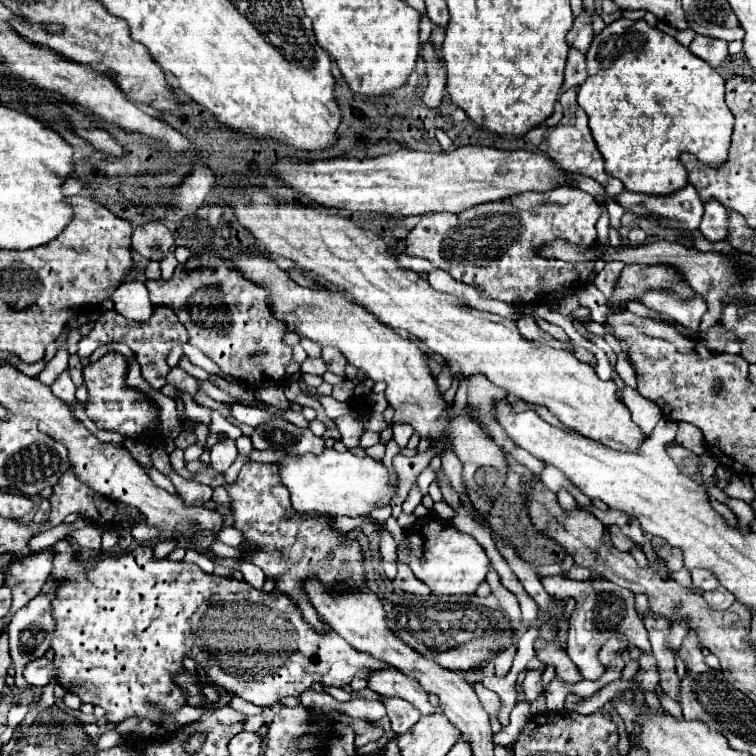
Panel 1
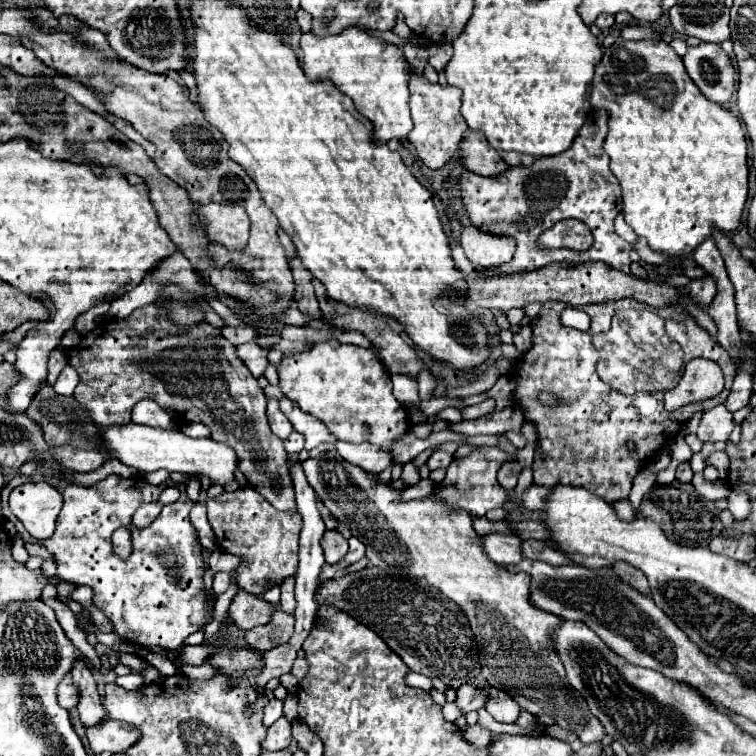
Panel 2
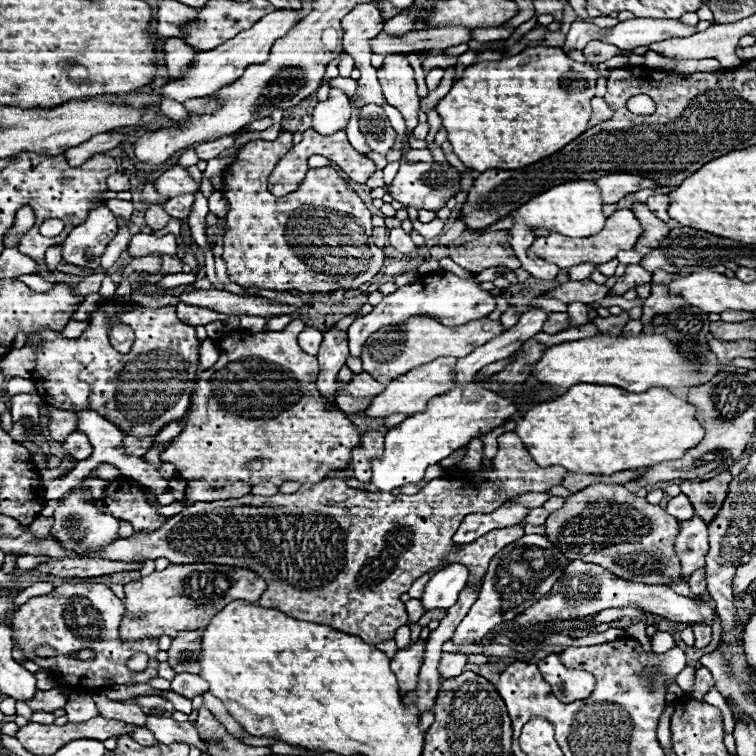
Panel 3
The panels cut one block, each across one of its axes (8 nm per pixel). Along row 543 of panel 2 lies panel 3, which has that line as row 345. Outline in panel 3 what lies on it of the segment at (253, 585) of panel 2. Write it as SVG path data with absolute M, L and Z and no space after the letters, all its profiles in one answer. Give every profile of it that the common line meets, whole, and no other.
M292 320L284 330L272 332L246 332L236 330L230 336L218 340L220 358L218 362L200 372L200 378L190 396L190 408L182 418L182 432L170 442L168 448L160 452L162 462L174 464L178 476L186 482L204 480L210 486L224 486L224 482L248 482L254 478L254 472L270 472L274 478L272 484L282 486L286 482L320 482L330 470L346 468L350 462L350 450L360 444L360 434L356 432L354 424L344 416L342 410L334 408L328 410L326 402L322 400L316 378L318 378L318 360L316 356L304 354L296 342L300 330L300 320Z

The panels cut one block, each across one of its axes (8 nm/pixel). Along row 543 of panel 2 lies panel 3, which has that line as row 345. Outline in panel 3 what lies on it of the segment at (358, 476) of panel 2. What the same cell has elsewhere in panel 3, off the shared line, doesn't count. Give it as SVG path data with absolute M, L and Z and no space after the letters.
M428 316L426 318L410 318L406 324L386 326L386 330L378 330L372 336L368 336L360 358L364 364L364 372L368 372L380 380L392 380L392 378L398 378L400 374L406 374L408 370L412 370L420 364L432 362L440 356L464 358L474 348L482 346L484 342L492 340L496 334L502 334L502 332L504 332L502 324L488 320L488 318L470 322L470 324L464 324L458 328L448 328Z

